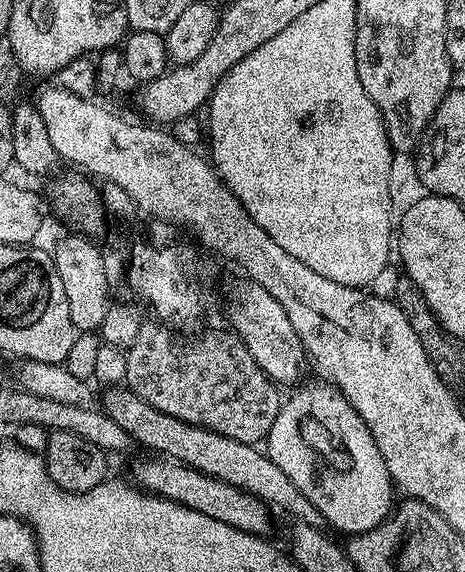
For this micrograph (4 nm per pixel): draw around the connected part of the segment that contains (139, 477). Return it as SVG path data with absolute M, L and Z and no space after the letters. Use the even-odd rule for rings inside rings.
M156 455L148 456L152 457L144 457L133 463L133 478L131 477L145 493L153 493L156 497L165 497L182 507L202 511L202 515L210 515L210 519L218 519L218 523L226 523L238 531L257 535L268 535L271 531L273 510L267 501L222 479L191 469L189 465L181 465L171 459L161 459Z

